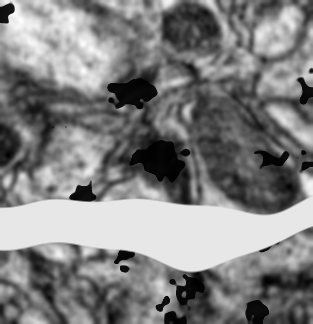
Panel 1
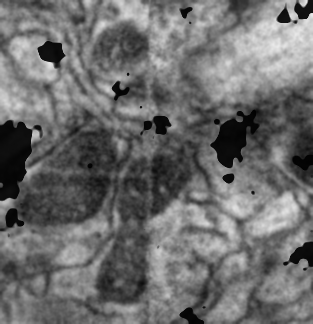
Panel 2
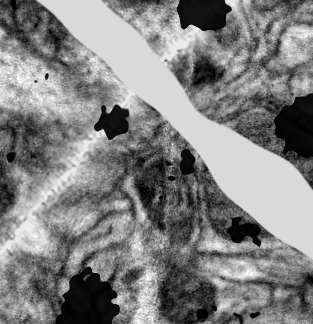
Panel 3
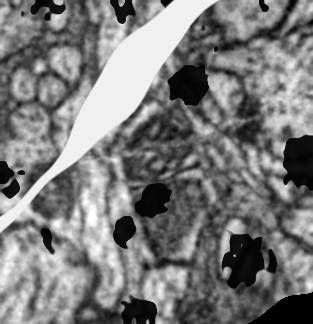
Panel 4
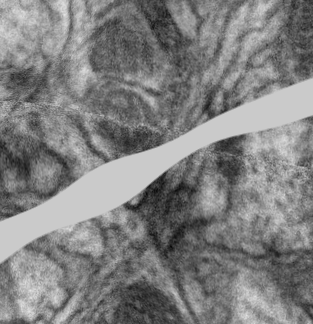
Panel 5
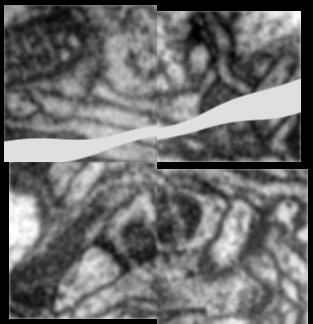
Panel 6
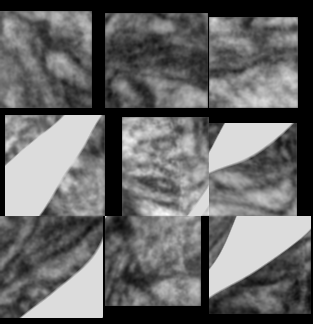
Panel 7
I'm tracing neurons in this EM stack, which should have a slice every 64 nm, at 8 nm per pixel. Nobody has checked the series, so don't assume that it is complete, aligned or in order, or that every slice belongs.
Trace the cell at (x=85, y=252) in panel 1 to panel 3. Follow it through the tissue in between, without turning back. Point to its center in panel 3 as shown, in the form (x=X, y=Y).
(x=75, y=264)

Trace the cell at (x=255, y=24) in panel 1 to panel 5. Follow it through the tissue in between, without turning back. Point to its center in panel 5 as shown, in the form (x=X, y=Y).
(x=264, y=1)

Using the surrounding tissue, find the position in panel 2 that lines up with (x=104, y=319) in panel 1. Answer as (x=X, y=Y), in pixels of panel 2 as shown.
(x=211, y=294)

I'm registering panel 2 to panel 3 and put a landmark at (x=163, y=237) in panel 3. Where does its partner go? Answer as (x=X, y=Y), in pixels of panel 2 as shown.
(x=150, y=220)

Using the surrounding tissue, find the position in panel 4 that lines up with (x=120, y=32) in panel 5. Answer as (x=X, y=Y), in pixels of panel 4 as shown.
(x=169, y=220)

